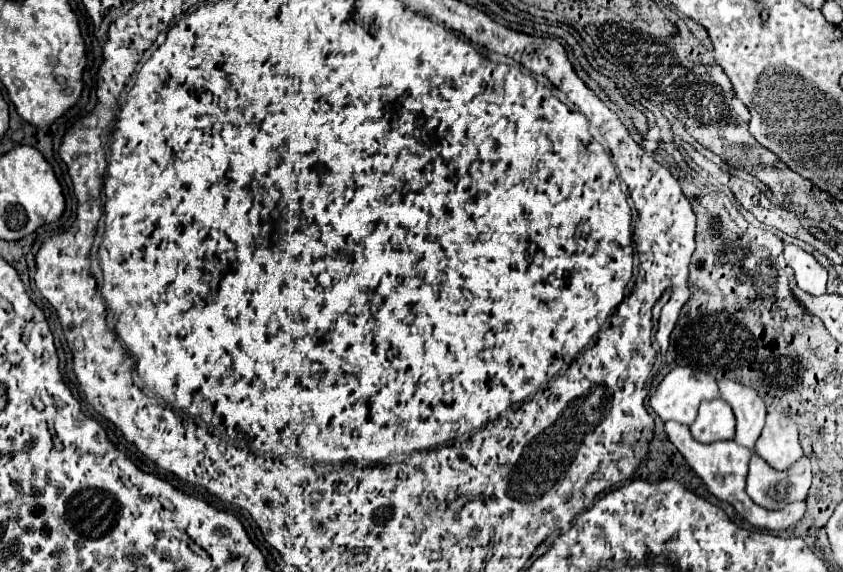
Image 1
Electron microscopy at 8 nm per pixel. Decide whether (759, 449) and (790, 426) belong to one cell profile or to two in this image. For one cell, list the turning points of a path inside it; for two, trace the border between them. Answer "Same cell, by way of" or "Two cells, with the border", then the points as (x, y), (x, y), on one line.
Same cell, by way of (779, 447)

